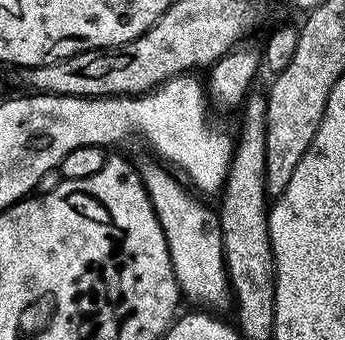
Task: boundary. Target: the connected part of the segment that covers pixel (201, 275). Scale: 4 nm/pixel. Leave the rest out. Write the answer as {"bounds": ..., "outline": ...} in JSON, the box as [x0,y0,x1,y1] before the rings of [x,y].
{"bounds":[141,163,233,310],"outline":[[[154,163],[141,168],[141,175],[147,193],[151,195],[157,222],[161,222],[163,227],[165,242],[169,246],[169,258],[173,262],[173,274],[179,283],[182,299],[192,300],[195,303],[192,305],[203,310],[230,309],[233,295],[226,258],[223,256],[222,232],[216,209],[202,204],[199,201],[202,199],[170,167]]]}

